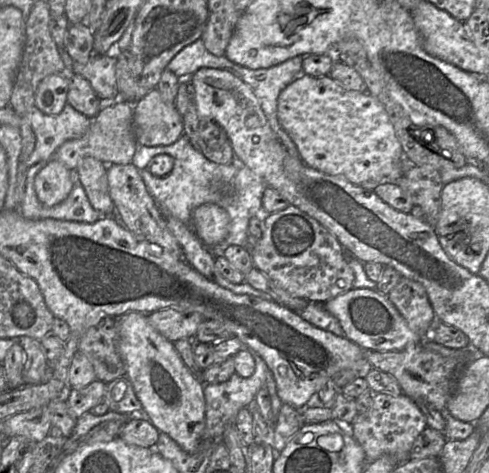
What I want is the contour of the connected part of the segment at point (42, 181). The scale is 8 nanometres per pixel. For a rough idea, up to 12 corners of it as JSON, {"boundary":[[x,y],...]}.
{"boundary":[[47,161],[34,180],[46,207],[61,203],[73,189],[74,174]]}

